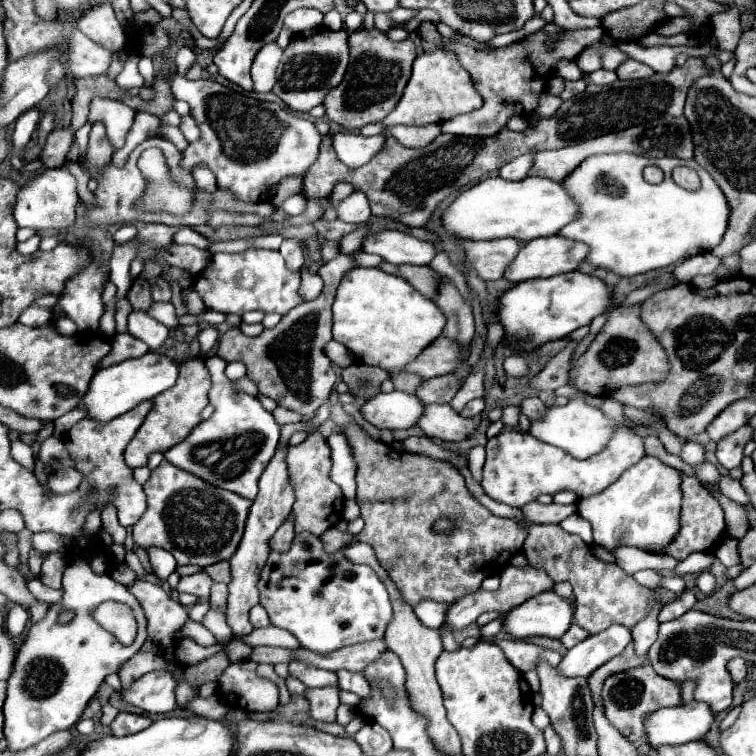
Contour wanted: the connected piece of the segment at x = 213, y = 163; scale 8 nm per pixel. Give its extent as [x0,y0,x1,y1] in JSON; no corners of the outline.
[170,73,322,201]

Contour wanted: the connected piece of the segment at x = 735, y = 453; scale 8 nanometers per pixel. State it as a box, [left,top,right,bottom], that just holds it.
[716,425,752,469]

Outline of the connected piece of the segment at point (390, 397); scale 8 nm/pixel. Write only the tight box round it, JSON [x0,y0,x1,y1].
[362,389,424,431]

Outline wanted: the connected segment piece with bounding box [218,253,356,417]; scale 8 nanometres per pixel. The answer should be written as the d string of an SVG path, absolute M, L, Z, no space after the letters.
M344 253L324 263L318 269L318 275L324 279L324 291L320 297L300 303L288 315L284 315L276 327L266 329L258 337L248 337L238 327L226 331L218 339L218 355L228 363L242 361L248 367L248 377L258 385L258 391L274 399L280 407L288 407L306 417L314 415L318 405L328 399L336 383L336 373L330 359L324 355L324 345L332 339L332 303L336 289L344 273L354 267L354 255Z

